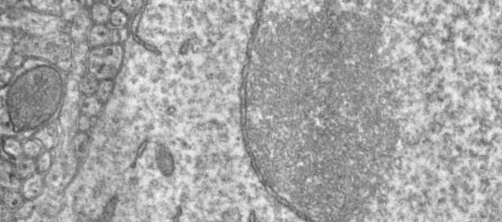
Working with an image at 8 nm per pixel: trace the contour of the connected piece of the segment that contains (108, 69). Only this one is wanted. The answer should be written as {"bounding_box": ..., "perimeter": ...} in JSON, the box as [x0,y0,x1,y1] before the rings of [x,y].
{"bounding_box":[87,44,124,81],"perimeter":[[[107,44],[91,48],[88,54],[87,70],[98,81],[114,79],[118,74],[124,57],[121,44]]]}

